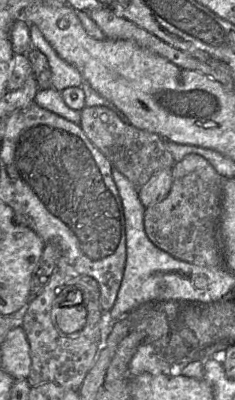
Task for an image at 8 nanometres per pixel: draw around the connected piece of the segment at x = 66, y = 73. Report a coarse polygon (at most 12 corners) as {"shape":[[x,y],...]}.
{"shape":[[29,25],[32,48],[47,59],[51,88],[81,87],[79,71],[64,61],[38,27]]}

